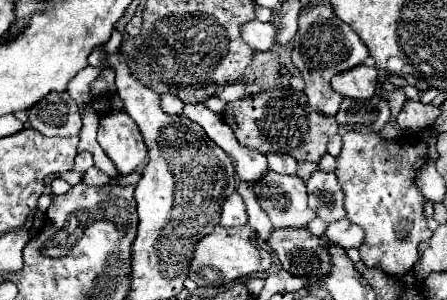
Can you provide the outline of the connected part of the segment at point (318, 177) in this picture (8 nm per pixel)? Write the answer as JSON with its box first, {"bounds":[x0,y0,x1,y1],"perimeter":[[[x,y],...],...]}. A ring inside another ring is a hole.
{"bounds":[306,170,346,224],"perimeter":[[[314,170],[306,182],[308,186],[308,206],[314,210],[326,224],[346,218],[344,210],[344,192],[336,180],[334,172]]]}

